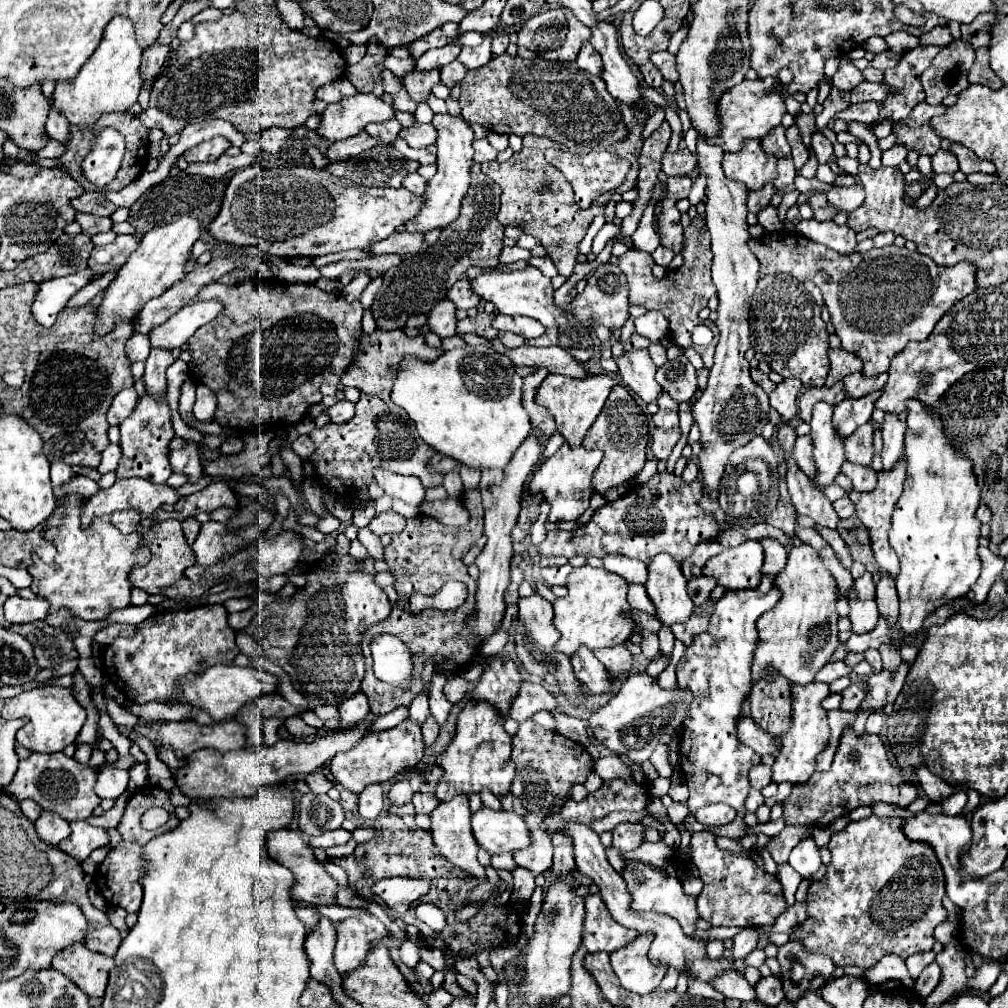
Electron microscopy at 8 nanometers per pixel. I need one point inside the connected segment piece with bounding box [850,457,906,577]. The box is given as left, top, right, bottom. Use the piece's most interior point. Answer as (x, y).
(874, 508)

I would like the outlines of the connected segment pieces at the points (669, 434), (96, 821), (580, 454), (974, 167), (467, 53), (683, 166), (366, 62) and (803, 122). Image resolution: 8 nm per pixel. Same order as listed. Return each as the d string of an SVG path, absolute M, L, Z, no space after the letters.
M656 429L652 435L652 453L656 457L656 461L666 461L666 457L670 455L672 447L680 441L682 431L676 429Z
M125 791L122 796L118 797L115 805L110 810L104 812L100 816L92 814L86 821L91 825L102 827L105 829L116 828L121 821L126 804L131 796L129 791Z
M568 443L562 445L562 449L548 457L536 471L534 477L530 481L530 491L544 491L544 495L550 499L550 513L548 513L548 521L574 521L578 519L586 509L590 506L590 497L592 497L592 475L598 467L598 463L602 461L603 451L599 449L572 449L568 447Z
M952 143L950 145L950 151L956 153L958 161L960 161L960 171L964 171L966 175L968 173L974 173L974 171L982 171L982 173L996 173L996 167L992 161L988 159L980 159L972 153L972 149L960 145L960 143Z
M484 35L484 41L482 41L476 49L464 49L464 47L462 47L462 53L458 55L458 61L462 61L468 69L482 67L482 65L488 63L490 57L492 57L490 43L492 43L492 37L490 37L490 35Z
M678 149L674 153L664 151L662 157L662 171L670 177L670 175L690 175L696 167L696 155L686 151L686 149Z
M368 43L368 57L362 59L358 65L348 67L346 77L354 83L354 87L358 91L364 93L374 93L374 95L382 95L384 89L380 85L380 69L384 67L382 61L386 57L388 51L384 51L384 47L380 47L378 43Z
M800 115L796 117L796 125L800 127L800 137L804 141L804 145L810 145L810 135L812 131L816 131L816 123L812 115Z

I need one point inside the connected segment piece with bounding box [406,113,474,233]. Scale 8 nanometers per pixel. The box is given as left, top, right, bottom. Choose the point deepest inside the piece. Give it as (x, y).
(444, 192)

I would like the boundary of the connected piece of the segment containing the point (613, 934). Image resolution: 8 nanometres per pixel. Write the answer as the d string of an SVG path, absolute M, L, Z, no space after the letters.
M586 895L584 903L586 903L586 919L582 937L590 953L618 951L640 935L636 929L628 929L616 923L606 903L600 899L600 895Z

